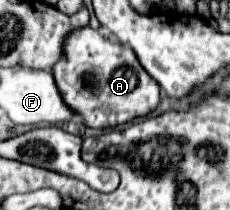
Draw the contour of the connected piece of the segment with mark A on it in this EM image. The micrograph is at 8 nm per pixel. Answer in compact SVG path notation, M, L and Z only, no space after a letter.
M82 27L66 37L62 57L52 67L54 81L66 105L84 119L86 127L106 129L136 117L148 115L160 103L158 83L142 69L134 51L108 37L102 37L92 27Z

